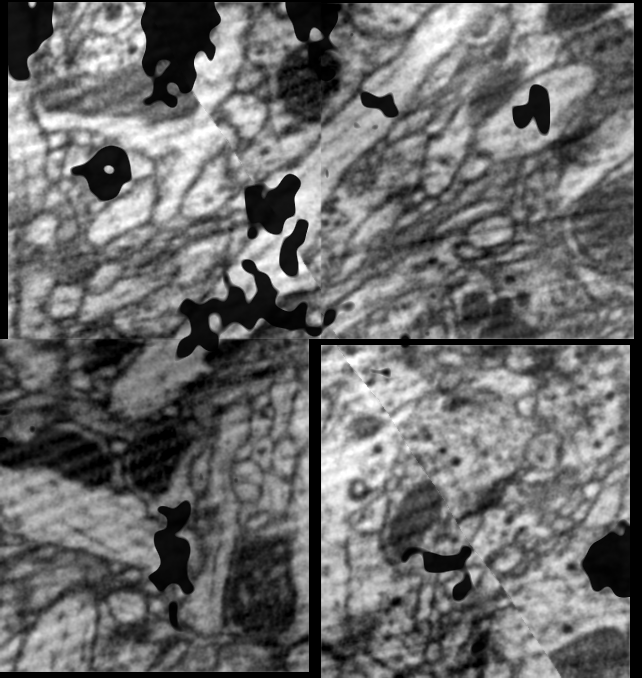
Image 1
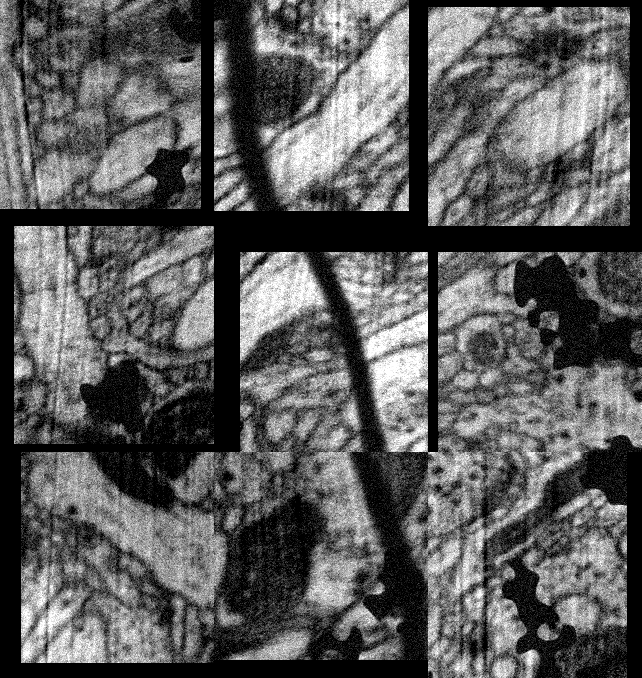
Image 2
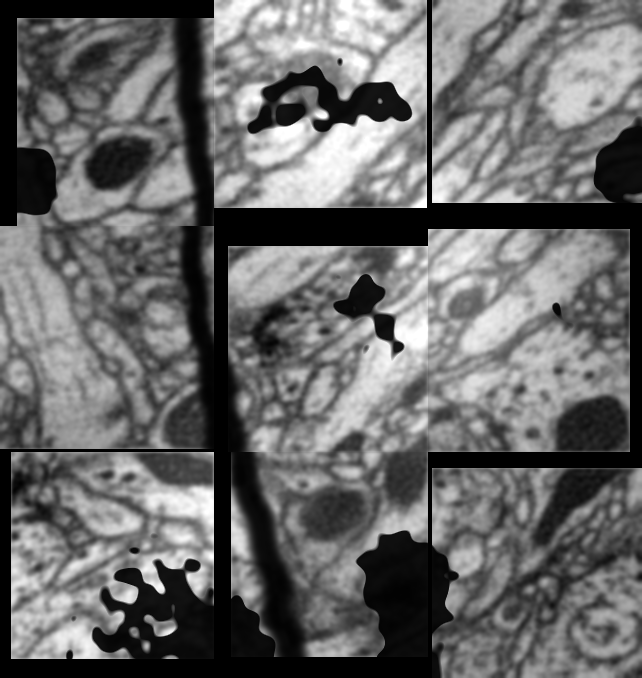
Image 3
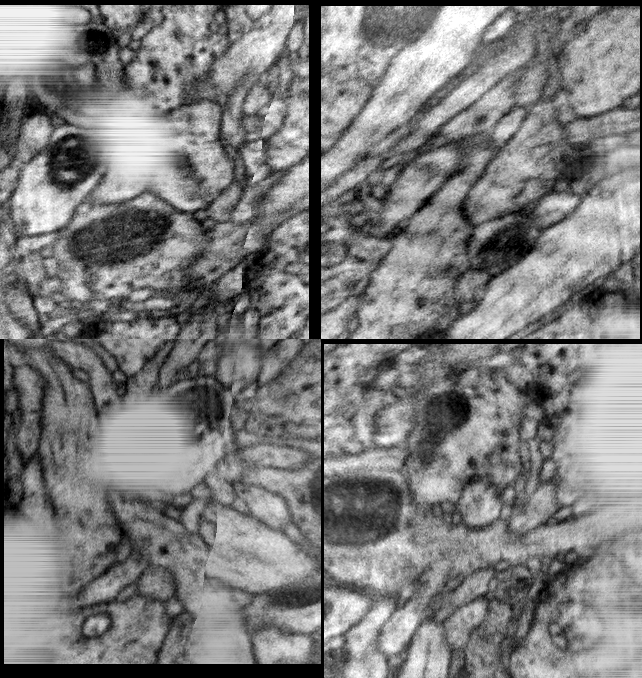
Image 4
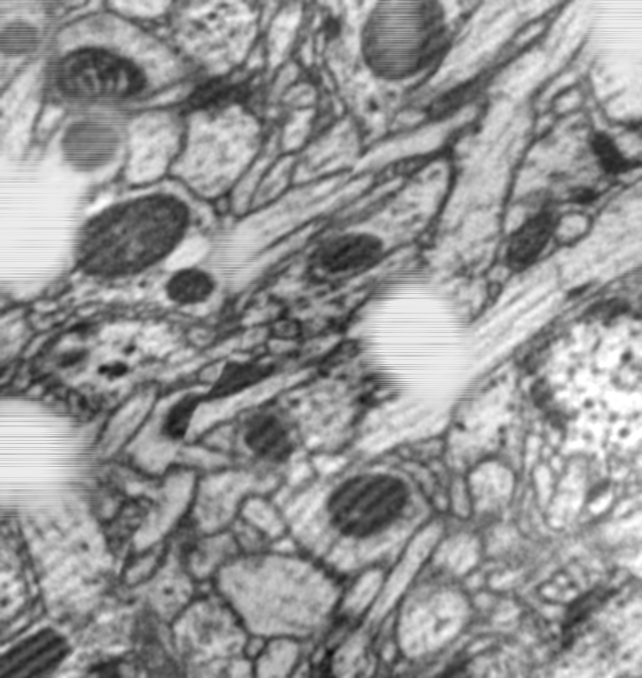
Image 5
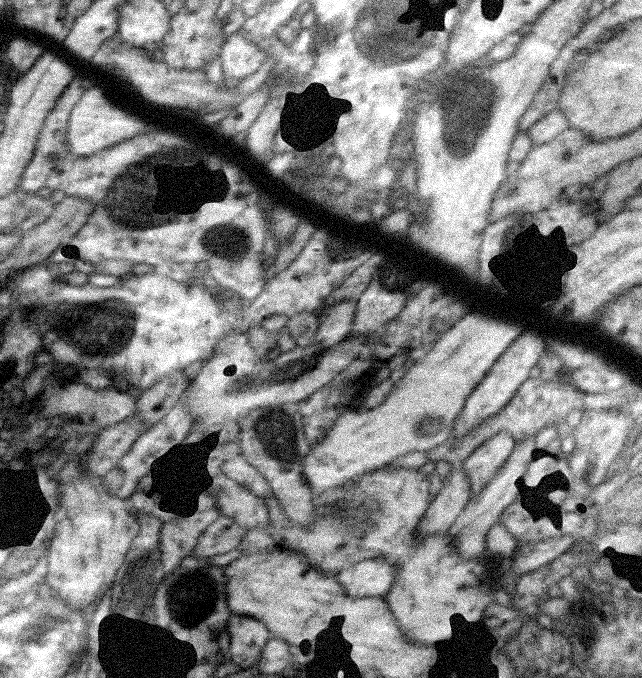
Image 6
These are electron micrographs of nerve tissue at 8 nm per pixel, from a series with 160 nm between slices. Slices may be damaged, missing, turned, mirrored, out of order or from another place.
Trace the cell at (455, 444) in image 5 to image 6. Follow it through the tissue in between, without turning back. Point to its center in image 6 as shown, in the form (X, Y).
(499, 388)

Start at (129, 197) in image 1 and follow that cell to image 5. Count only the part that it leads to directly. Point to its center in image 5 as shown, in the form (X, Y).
(155, 135)

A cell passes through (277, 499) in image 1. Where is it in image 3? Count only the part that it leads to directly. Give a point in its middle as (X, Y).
(264, 440)

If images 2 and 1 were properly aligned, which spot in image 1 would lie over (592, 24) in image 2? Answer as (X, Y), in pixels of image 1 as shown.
(587, 9)

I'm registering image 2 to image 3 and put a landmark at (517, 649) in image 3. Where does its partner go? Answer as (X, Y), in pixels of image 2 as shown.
(489, 633)

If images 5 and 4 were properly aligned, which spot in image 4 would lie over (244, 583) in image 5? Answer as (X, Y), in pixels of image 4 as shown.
(226, 546)

